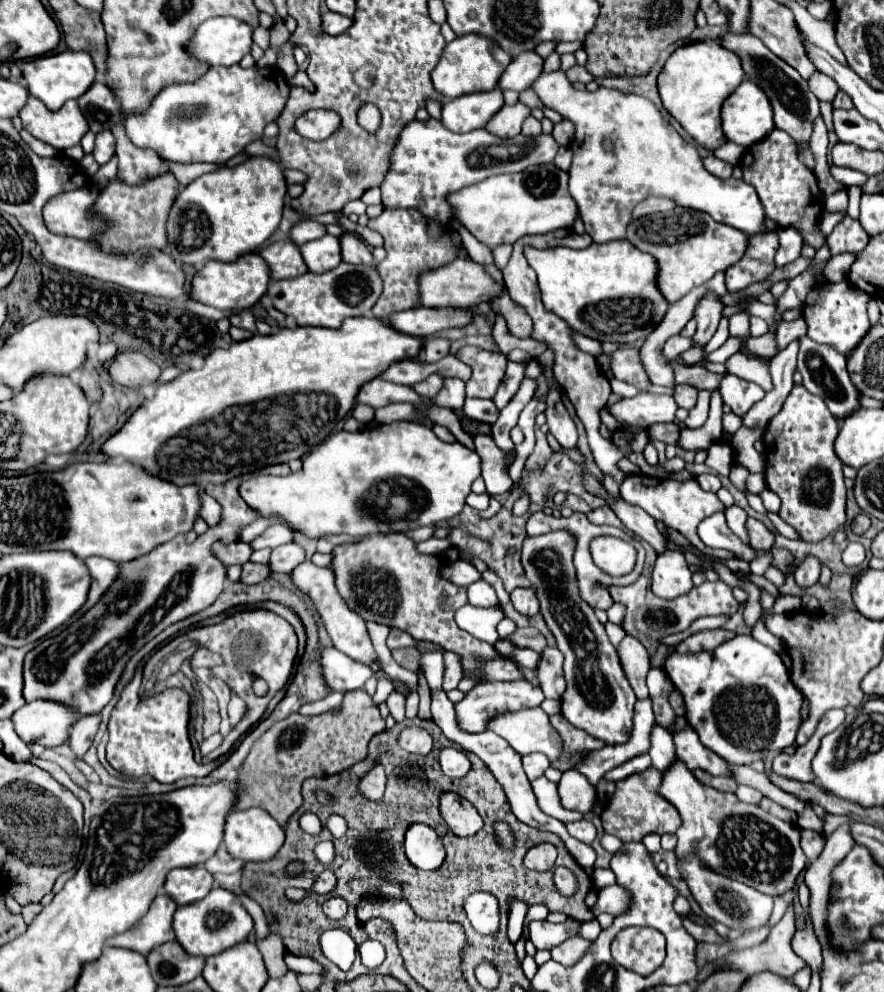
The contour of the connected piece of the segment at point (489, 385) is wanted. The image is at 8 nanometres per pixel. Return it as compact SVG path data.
M471 345L461 347L455 357L467 363L473 369L471 379L467 381L467 397L491 399L505 375L507 357L495 351L483 351Z

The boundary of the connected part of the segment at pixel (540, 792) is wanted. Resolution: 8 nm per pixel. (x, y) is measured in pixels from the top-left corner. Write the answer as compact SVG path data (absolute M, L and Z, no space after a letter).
M539 777L539 779L531 781L531 789L537 795L539 809L543 809L545 815L555 817L555 819L565 821L565 823L567 821L579 821L579 819L583 819L583 815L577 813L577 811L565 811L565 809L561 809L561 803L557 799L557 785L551 783L547 777Z

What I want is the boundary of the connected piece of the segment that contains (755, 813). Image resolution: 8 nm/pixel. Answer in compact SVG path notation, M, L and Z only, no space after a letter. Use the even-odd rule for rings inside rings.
M681 759L663 771L663 781L657 793L681 815L683 823L675 833L679 837L675 849L679 857L689 851L697 851L701 861L713 867L713 871L751 885L771 897L785 895L793 889L795 879L807 865L807 857L799 845L799 825L781 821L759 805L747 805L739 801L735 793L723 793L699 783Z

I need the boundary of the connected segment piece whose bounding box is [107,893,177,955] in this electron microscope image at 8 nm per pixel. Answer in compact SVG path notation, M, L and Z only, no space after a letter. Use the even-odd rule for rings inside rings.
M159 893L157 899L153 899L147 915L139 919L129 931L109 937L107 945L123 947L123 949L131 949L141 955L147 955L153 947L159 947L161 943L175 939L175 933L173 933L175 909L177 909L177 903L167 893Z

